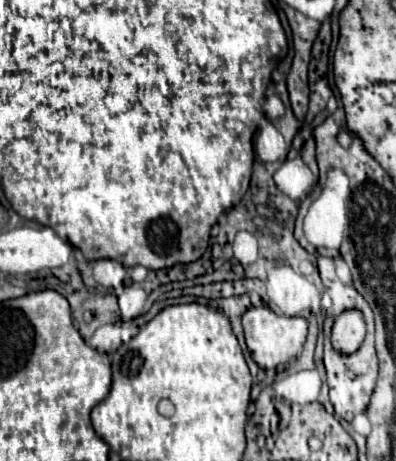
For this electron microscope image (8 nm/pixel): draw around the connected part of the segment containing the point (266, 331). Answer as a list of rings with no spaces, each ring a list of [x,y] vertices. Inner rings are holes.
[[[252,306],[242,316],[246,346],[254,358],[254,362],[260,368],[276,368],[280,364],[286,364],[290,358],[298,356],[302,352],[302,346],[306,342],[308,322],[304,318],[290,318],[290,316],[278,316],[268,306]]]

